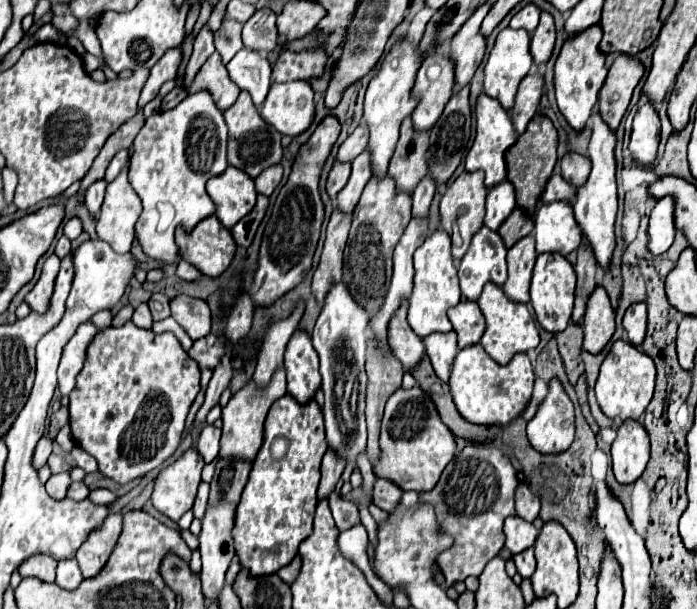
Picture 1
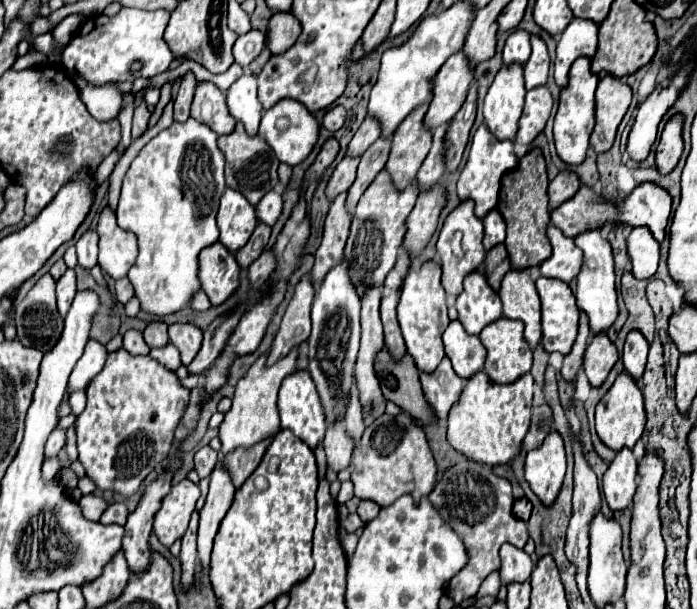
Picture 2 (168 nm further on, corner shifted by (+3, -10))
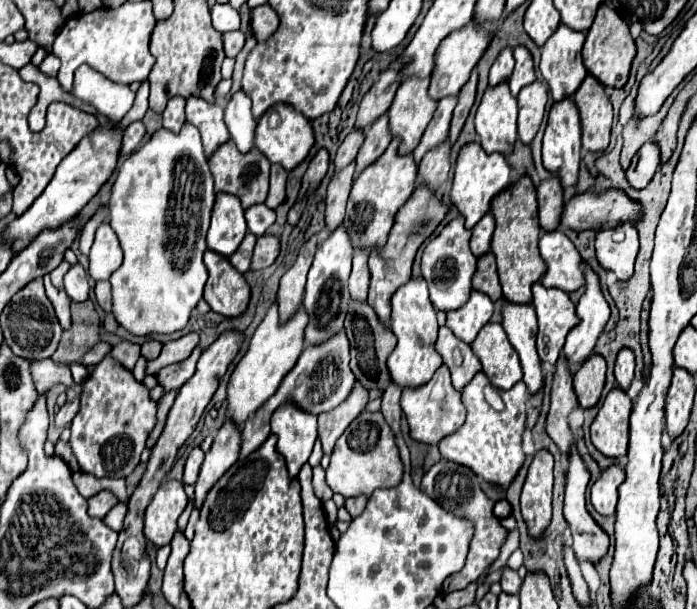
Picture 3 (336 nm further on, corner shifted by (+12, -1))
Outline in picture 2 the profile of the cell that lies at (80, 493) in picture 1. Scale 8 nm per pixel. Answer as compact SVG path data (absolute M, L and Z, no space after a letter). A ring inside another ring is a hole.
M88 494L88 496L82 496L78 500L80 508L82 508L82 514L88 518L88 520L100 520L100 514L104 512L104 508L108 506L100 496L96 494Z

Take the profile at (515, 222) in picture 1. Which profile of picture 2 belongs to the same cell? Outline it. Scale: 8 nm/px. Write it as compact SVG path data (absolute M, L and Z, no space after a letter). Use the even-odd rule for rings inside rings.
M496 244L492 250L488 250L484 260L484 274L494 290L500 288L500 280L510 270L510 256L506 252L504 244Z

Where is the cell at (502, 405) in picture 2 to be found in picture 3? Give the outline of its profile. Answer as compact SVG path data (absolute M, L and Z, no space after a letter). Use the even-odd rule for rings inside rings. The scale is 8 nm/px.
M477 373L473 381L463 389L463 405L467 407L467 419L459 431L445 437L439 443L441 457L447 461L455 461L459 465L469 467L475 475L483 477L483 481L507 491L513 479L517 477L521 465L525 463L525 453L521 449L521 435L525 431L527 417L527 387L519 381L511 391L501 391L501 399L505 401L503 411L495 411L487 405L483 397L483 387L487 385L487 377Z

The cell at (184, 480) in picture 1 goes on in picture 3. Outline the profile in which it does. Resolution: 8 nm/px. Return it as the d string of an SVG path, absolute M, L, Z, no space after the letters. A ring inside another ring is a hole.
M163 481L145 511L145 537L163 547L171 543L177 529L177 519L187 507L187 495L181 481Z

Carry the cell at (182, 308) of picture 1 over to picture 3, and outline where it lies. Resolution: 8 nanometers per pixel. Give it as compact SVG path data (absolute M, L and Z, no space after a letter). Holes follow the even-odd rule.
M189 333L189 335L185 335L185 337L177 339L177 341L171 341L171 343L163 345L161 355L147 365L147 375L155 375L159 369L163 369L167 365L185 361L193 353L193 349L197 345L199 345L199 335L197 333Z

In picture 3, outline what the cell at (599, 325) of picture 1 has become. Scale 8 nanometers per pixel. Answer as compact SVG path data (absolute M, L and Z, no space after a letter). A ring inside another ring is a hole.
M591 355L583 367L573 375L575 393L579 399L579 407L591 409L597 405L603 385L605 385L605 359L601 355Z

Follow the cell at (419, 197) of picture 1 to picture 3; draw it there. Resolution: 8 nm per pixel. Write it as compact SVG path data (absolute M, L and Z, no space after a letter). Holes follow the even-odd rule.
M445 97L445 99L439 101L439 107L437 107L431 123L427 125L425 135L423 135L421 143L419 143L419 147L413 151L413 157L415 157L417 163L421 161L421 157L429 149L437 147L439 143L443 143L447 139L447 135L449 135L449 123L451 123L451 113L453 113L455 105L457 105L457 97Z

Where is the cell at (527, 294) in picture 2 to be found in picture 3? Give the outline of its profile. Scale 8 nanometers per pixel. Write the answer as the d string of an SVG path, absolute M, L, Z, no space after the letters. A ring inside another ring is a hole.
M507 303L503 307L503 329L519 355L523 367L523 383L527 385L529 395L535 395L543 387L543 373L541 361L535 349L537 337L537 317L533 307L529 305L515 305Z

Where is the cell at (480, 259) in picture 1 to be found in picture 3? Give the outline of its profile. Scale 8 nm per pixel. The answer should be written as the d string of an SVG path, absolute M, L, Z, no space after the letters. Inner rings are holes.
M471 291L469 301L461 309L447 313L445 325L453 331L455 337L471 345L481 327L489 323L491 315L493 315L493 301L487 299L487 295L481 291Z

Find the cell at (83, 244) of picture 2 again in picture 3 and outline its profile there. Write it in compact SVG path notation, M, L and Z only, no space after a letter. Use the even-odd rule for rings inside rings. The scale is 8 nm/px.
M75 265L67 271L65 275L65 291L71 301L83 303L89 299L89 283L87 283L87 273L81 265Z

